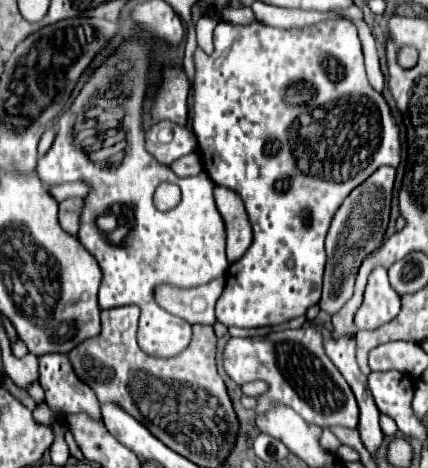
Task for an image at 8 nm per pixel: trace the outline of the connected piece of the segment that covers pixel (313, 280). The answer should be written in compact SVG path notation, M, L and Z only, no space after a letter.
M326 19L302 29L276 29L268 27L264 23L250 23L250 25L232 25L226 21L220 21L214 29L214 53L204 55L200 49L194 55L196 59L196 79L194 79L194 135L198 139L200 151L202 151L202 165L204 171L210 175L210 179L216 185L234 189L248 211L252 229L254 229L254 241L250 249L230 265L226 275L224 291L216 303L216 317L222 325L230 327L272 327L286 323L294 317L300 317L306 313L308 307L316 305L320 301L322 293L322 275L326 265L326 253L324 253L324 239L330 229L332 217L338 211L340 203L346 199L346 195L366 181L378 167L392 165L396 167L400 163L402 147L400 147L400 129L396 125L396 119L392 115L392 109L388 101L382 97L382 93L374 91L372 85L366 79L364 71L364 57L362 47L358 39L356 27L348 19Z

